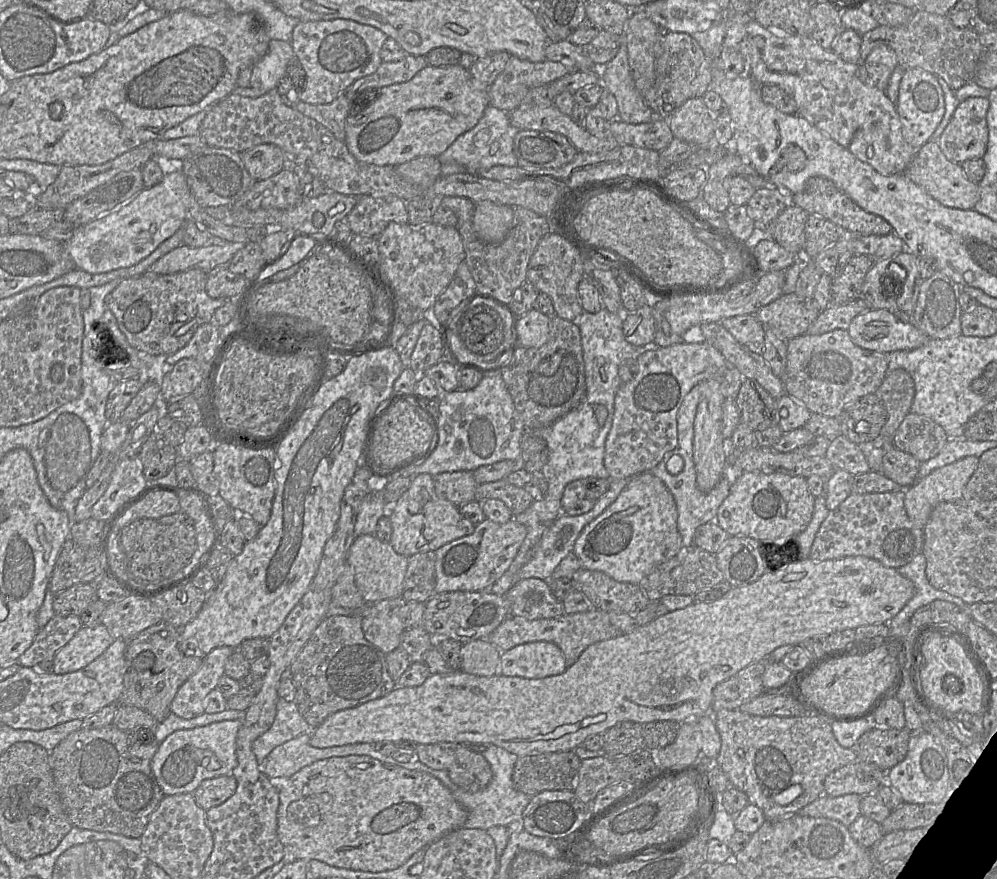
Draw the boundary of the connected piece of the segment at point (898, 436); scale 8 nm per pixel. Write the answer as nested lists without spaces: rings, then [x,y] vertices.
[[[909,413],[893,436],[893,445],[921,463],[935,457],[949,441],[944,429],[931,418]]]

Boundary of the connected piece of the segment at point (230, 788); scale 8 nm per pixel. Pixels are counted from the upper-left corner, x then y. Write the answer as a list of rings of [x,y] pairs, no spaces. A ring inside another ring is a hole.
[[[223,775],[203,780],[193,792],[196,803],[208,810],[224,803],[236,791],[237,780],[232,775]]]

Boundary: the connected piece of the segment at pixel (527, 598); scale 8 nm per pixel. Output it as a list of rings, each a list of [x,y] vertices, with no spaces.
[[[539,578],[520,580],[504,596],[511,605],[511,616],[526,619],[555,618],[565,614],[564,606],[552,593],[549,581]]]

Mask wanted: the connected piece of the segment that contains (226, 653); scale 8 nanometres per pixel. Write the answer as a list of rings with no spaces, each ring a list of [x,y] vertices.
[[[223,646],[206,655],[200,669],[179,688],[171,703],[171,713],[184,719],[204,714],[204,700],[224,676],[225,664],[234,651]]]

